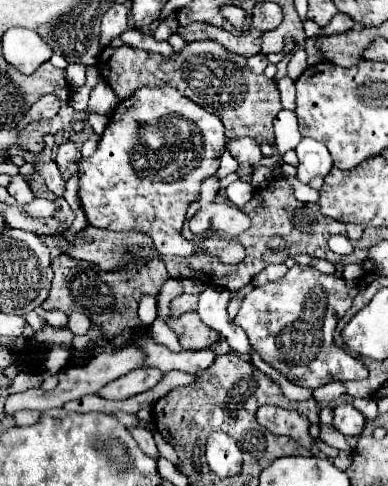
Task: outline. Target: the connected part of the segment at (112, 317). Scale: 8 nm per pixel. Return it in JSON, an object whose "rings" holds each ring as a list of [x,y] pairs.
{"rings":[[[67,254],[53,258],[51,268],[53,268],[55,278],[53,278],[51,292],[49,292],[49,298],[45,300],[43,308],[45,310],[63,310],[65,314],[83,312],[93,324],[99,324],[103,328],[105,338],[117,336],[127,326],[139,328],[141,324],[137,318],[137,304],[139,304],[143,292],[159,294],[161,286],[169,280],[165,264],[157,258],[145,262],[145,266],[121,270],[121,276],[111,276],[109,272],[103,272],[95,264],[71,258]]]}

